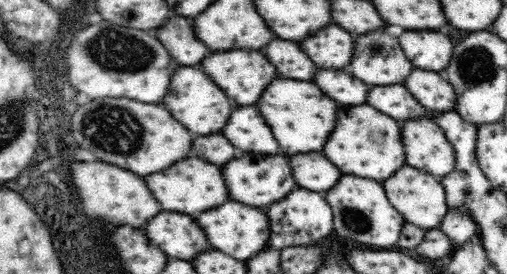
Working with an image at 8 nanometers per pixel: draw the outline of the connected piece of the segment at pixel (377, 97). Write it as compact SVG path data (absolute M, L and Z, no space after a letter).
M374 86L368 92L366 102L380 110L382 114L392 116L394 120L408 120L416 116L426 116L426 108L422 108L404 86Z

